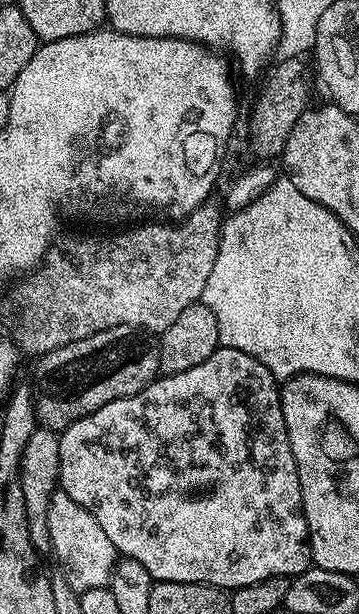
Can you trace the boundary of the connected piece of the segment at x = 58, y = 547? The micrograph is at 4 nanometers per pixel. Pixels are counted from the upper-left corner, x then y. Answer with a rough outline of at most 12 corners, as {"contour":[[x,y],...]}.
{"contour":[[56,490],[49,546],[77,592],[108,586],[117,562],[105,529]]}

